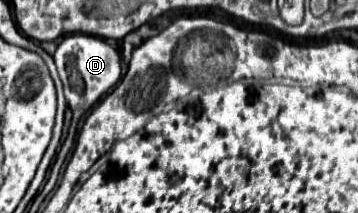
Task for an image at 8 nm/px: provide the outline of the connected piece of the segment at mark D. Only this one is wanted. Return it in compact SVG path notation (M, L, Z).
M68 35L58 45L58 49L54 53L54 61L56 61L56 67L58 67L58 75L64 83L66 101L72 109L72 120L68 135L56 155L56 161L65 162L68 154L75 146L80 119L94 107L94 103L106 91L110 91L118 83L118 79L120 79L120 57L100 37L94 37L94 35Z

